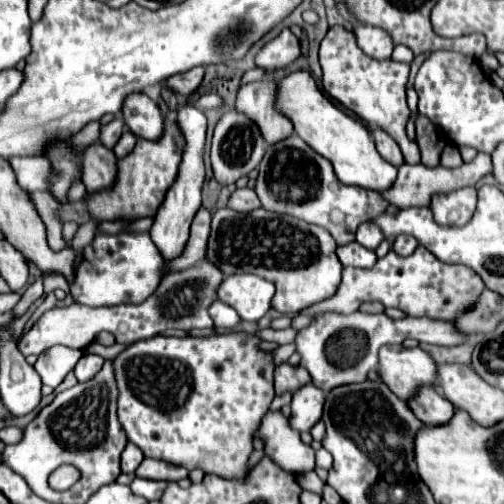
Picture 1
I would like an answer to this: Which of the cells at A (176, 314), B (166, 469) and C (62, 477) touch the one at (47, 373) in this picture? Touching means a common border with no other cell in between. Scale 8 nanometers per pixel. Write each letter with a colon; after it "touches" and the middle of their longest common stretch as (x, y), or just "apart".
A: touches (62, 345)
B: apart
C: apart

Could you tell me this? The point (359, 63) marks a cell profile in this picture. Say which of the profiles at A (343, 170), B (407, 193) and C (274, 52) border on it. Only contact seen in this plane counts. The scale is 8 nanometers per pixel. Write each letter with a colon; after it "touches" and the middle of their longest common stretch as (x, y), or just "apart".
A: touches (325, 93)
B: touches (411, 164)
C: apart

